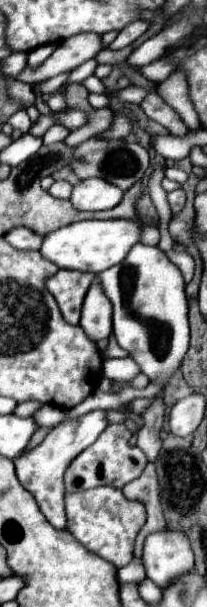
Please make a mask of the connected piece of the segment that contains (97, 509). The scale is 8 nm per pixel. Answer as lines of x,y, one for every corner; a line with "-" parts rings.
98,487
90,491
76,491
66,493
66,529
80,541
86,549
96,553
98,557
110,561
116,569
130,563
134,557
134,541
138,531
146,521
146,511
140,501
130,501
124,497
122,489
116,487

